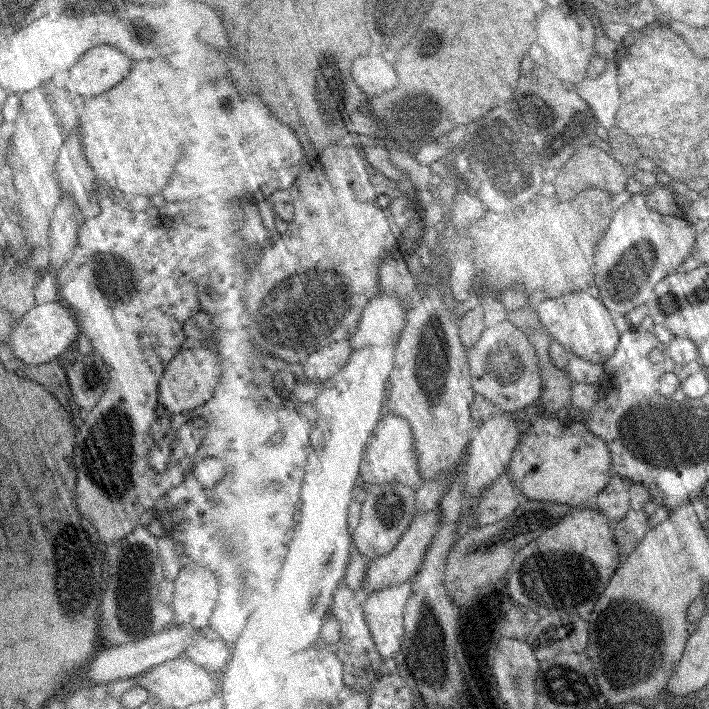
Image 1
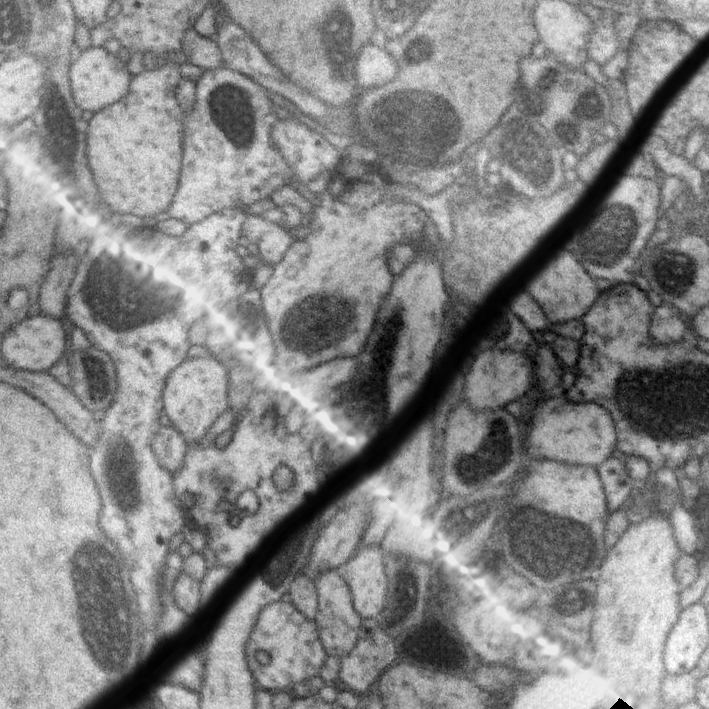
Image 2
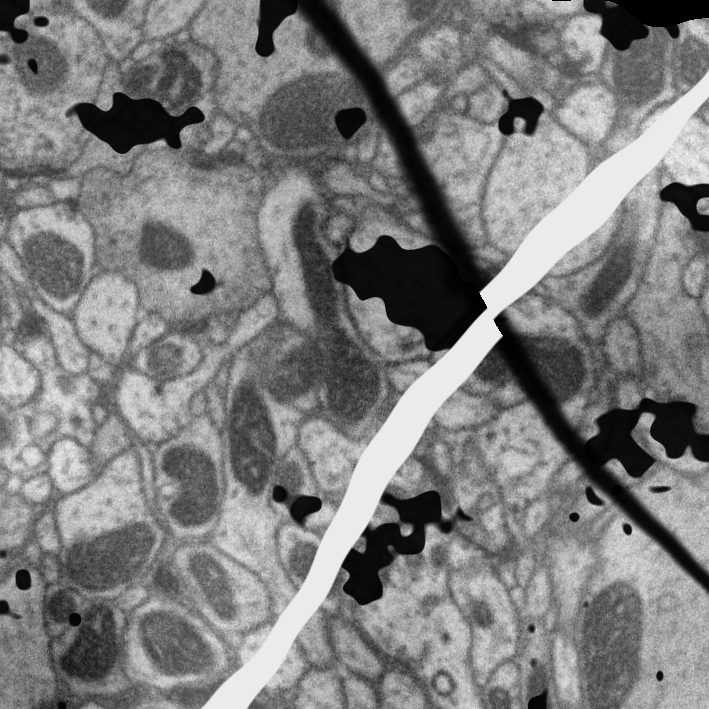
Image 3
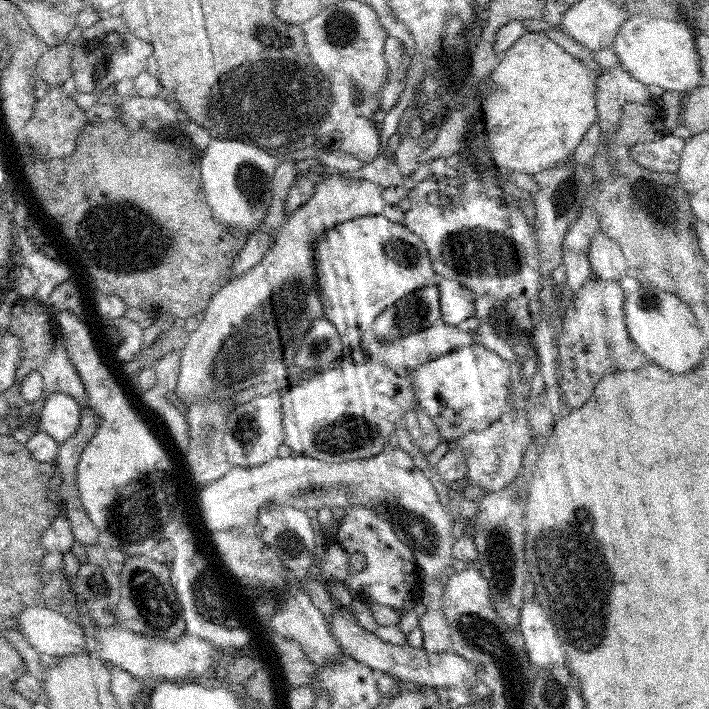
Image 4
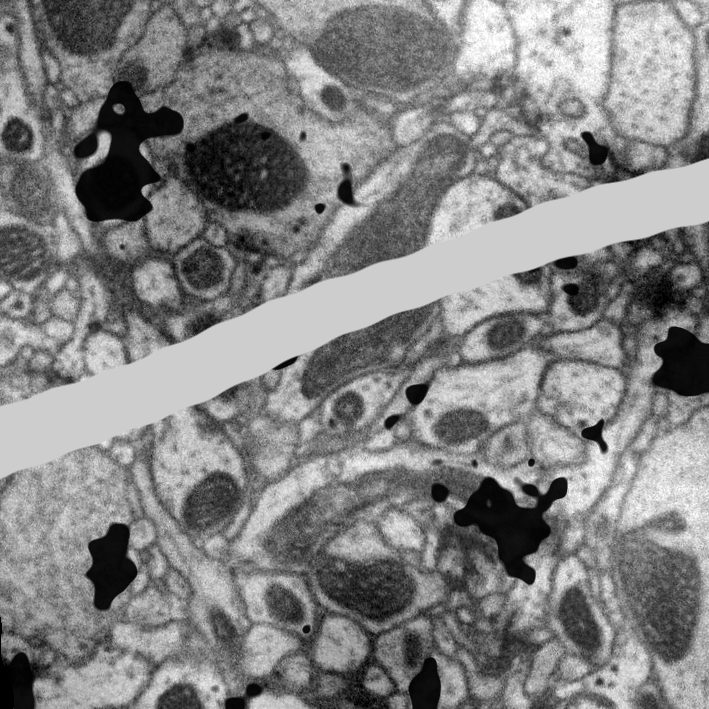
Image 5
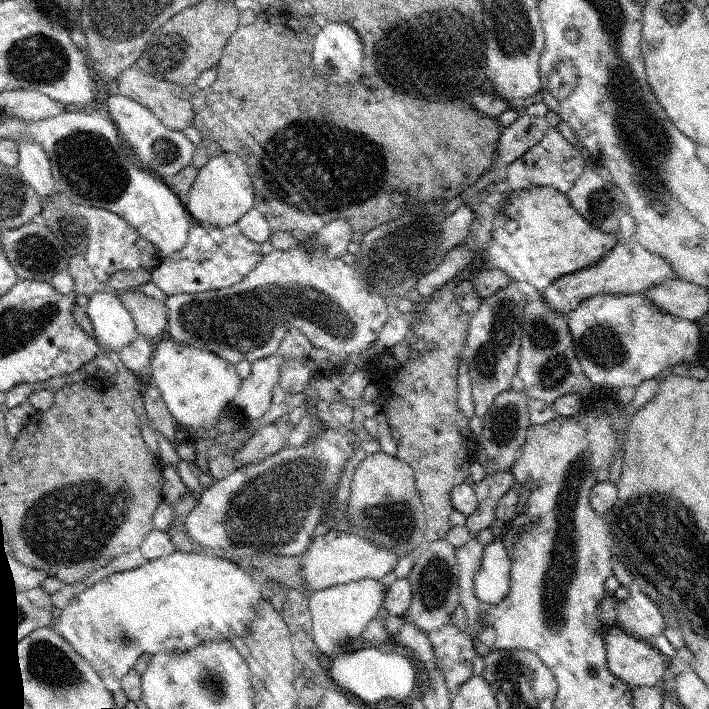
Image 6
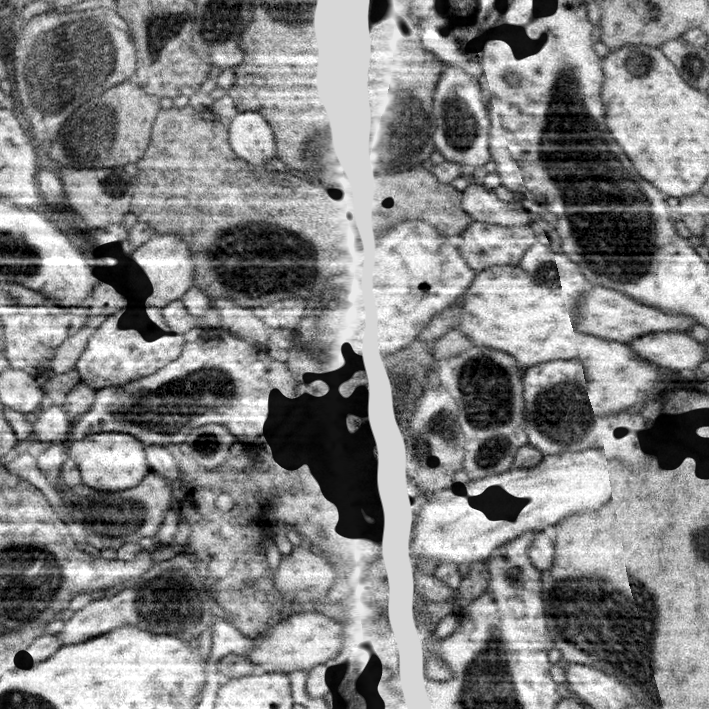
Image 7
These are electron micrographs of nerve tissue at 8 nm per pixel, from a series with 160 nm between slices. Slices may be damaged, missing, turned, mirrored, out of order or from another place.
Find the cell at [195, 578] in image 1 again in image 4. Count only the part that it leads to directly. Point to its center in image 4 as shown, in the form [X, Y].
[389, 483]

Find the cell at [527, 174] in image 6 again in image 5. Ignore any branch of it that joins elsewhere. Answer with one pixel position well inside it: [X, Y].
[548, 194]

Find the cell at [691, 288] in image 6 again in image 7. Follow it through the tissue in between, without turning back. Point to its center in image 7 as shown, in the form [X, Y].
[668, 350]

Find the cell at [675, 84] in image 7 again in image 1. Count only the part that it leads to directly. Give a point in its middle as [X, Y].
[130, 136]

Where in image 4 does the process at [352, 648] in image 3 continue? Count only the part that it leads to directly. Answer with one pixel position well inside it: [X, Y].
[433, 671]

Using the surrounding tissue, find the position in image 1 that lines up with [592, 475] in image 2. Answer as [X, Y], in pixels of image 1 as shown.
[601, 505]

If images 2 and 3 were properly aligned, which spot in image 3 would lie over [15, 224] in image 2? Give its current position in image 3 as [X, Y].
[674, 308]

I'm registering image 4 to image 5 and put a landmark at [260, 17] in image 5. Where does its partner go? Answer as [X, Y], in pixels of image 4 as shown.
[157, 84]

